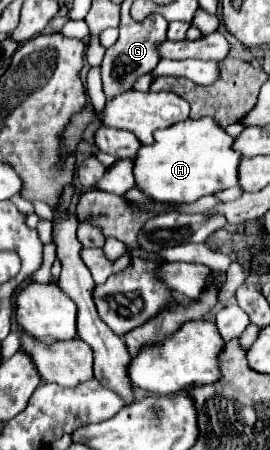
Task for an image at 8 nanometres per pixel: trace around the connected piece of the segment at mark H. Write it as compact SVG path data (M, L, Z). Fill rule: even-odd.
M210 117L186 119L154 133L152 145L142 145L134 159L136 187L144 195L162 203L194 203L204 195L238 185L240 153L232 151L232 141Z

